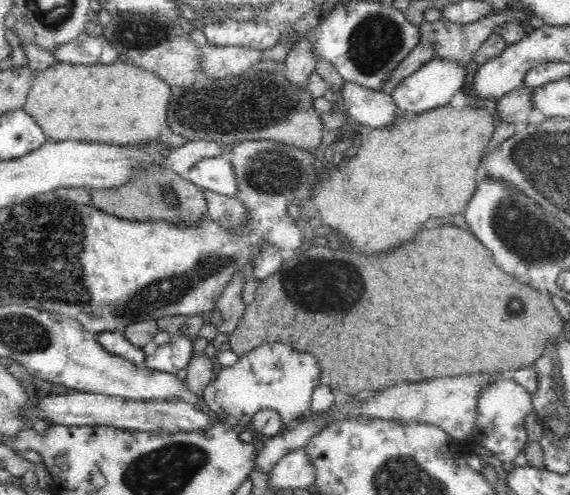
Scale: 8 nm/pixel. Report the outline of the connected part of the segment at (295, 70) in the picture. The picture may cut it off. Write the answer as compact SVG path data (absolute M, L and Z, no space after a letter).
M307 40L298 41L285 58L285 71L281 74L292 86L307 88L306 82L315 71L317 60Z

